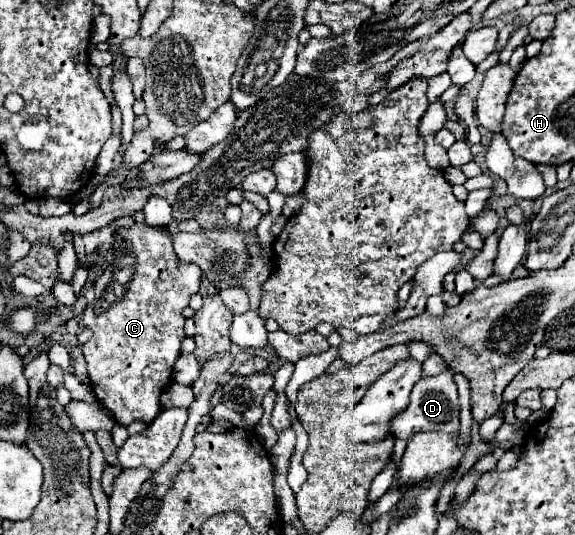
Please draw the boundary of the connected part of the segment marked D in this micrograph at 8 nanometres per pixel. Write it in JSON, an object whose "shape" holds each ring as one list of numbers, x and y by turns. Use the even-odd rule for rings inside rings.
{"shape":[[444,370,440,376,420,378,410,394,410,406,396,420,392,420,392,434,396,438,408,440,412,434,430,430,442,430,450,434,460,430,460,400,450,370]]}

